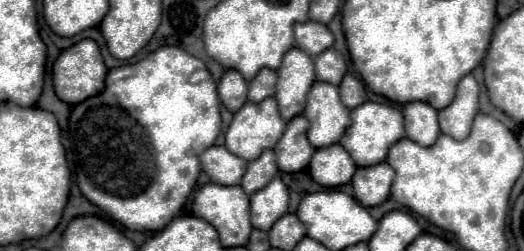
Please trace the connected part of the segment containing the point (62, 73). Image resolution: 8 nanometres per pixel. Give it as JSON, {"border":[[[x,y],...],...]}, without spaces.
{"border":[[[82,39],[80,43],[64,49],[52,67],[54,91],[64,103],[70,103],[70,105],[82,103],[84,99],[98,95],[104,89],[104,77],[106,77],[106,65],[96,41],[92,39]]]}

